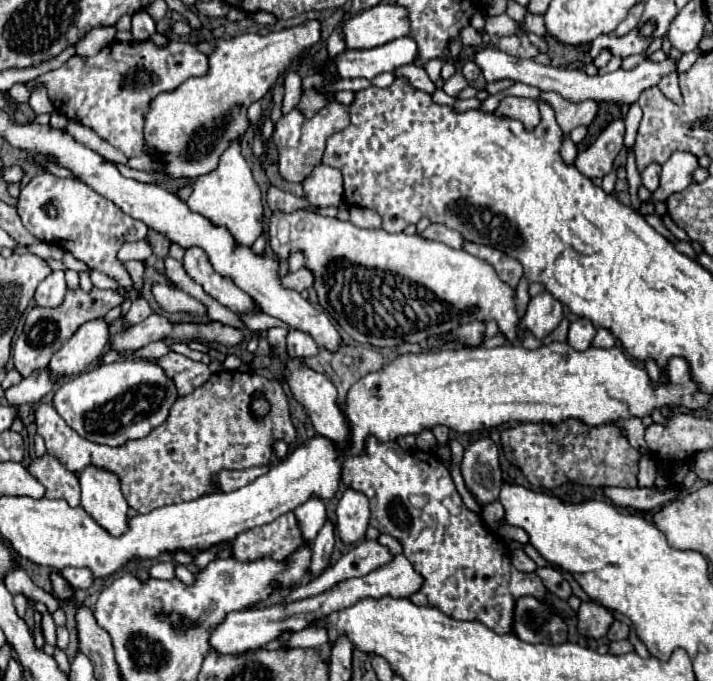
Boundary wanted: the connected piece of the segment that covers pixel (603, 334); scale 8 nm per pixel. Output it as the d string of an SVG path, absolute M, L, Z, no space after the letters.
M598 329L596 337L592 341L592 345L600 347L600 349L610 349L610 347L614 347L614 343L616 343L616 339L614 339L614 335L608 329Z

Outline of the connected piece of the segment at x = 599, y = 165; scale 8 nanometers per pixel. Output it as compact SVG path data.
M624 119L612 121L600 135L598 141L592 143L588 149L580 151L574 159L574 165L586 177L604 177L610 173L614 157L624 145Z

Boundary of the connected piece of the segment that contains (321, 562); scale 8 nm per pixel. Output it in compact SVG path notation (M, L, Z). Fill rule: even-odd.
M326 521L326 525L320 529L318 537L312 541L312 565L310 569L314 573L322 573L330 561L334 547L334 523Z

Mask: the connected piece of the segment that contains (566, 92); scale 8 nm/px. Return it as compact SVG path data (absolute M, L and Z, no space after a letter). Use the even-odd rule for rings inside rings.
M492 45L476 49L470 55L470 61L474 61L482 69L482 75L484 75L486 83L492 83L492 81L498 81L498 79L512 79L512 81L520 81L520 83L526 83L526 85L534 85L540 91L556 91L564 99L570 99L570 101L592 99L592 101L614 101L614 103L628 103L628 105L638 101L638 97L644 89L658 85L658 81L664 75L676 71L676 59L668 57L662 63L646 59L630 71L618 69L614 73L600 73L600 75L590 77L590 75L586 75L584 71L578 71L578 69L556 69L556 67L550 67L550 65L540 65L532 59L520 59L520 57L508 55L508 53L496 49Z

